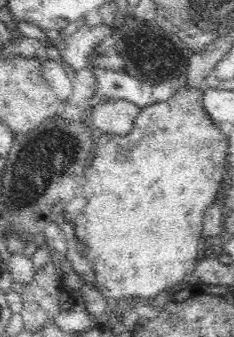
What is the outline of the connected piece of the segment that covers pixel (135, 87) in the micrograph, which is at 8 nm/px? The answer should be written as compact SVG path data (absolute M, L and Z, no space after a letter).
M90 56L88 65L91 66L91 71L95 74L95 81L97 81L97 90L95 90L95 97L93 97L91 108L101 101L125 100L135 104L139 109L153 106L156 103L155 99L152 98L152 87L147 82L141 82L141 80L137 80L137 78L117 70L96 68L93 63L90 63Z

